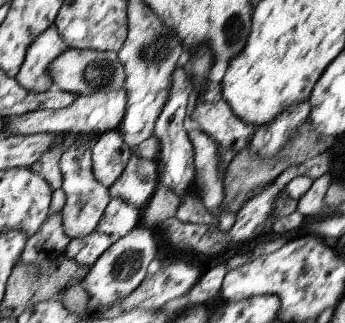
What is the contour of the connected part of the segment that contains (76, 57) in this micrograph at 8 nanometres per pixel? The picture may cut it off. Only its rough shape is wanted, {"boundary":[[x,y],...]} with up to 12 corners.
{"boundary":[[69,48],[49,62],[75,96],[124,88],[117,53]]}

